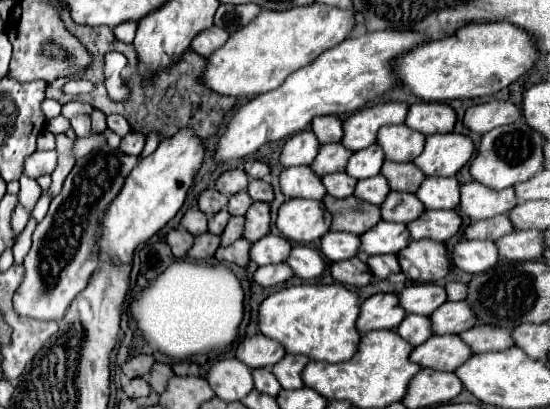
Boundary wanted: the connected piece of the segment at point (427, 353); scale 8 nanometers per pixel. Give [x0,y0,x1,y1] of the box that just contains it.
[410,336,472,372]

